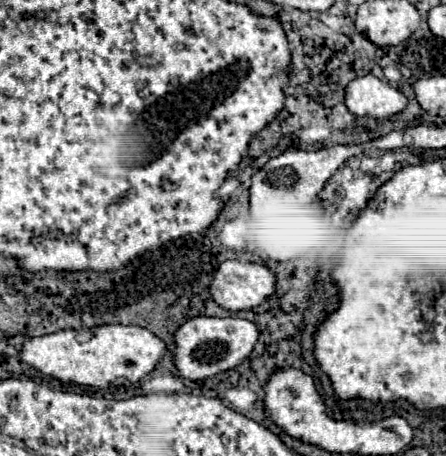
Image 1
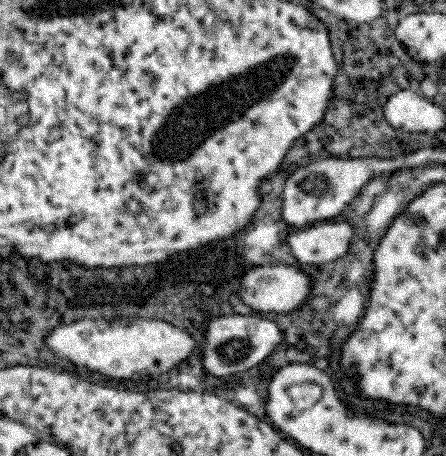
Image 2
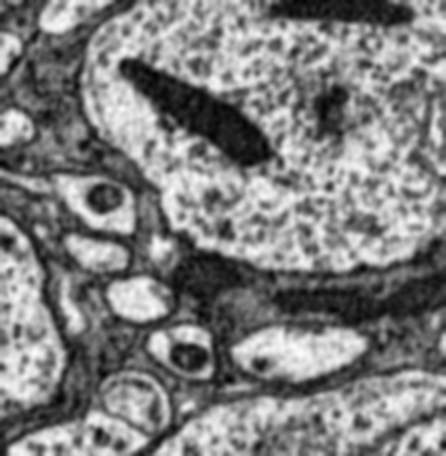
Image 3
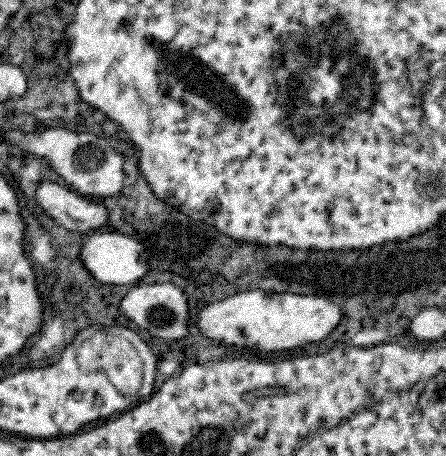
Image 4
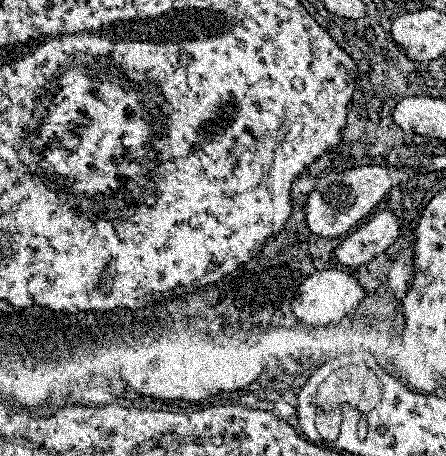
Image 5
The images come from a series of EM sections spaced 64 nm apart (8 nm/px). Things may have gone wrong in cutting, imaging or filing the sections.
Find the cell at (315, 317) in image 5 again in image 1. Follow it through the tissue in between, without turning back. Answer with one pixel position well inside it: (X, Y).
(238, 286)

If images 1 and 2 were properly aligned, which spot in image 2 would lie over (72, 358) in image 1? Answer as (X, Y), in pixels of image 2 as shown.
(89, 347)

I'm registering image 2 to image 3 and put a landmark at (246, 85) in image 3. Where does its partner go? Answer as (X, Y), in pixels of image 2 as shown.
(175, 79)

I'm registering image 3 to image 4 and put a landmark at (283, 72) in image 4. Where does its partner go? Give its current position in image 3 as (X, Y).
(288, 104)

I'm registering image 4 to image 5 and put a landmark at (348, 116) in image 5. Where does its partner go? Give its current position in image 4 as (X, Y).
(68, 82)

